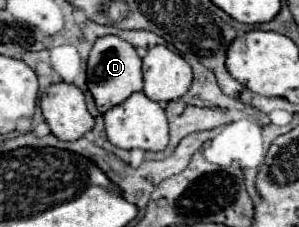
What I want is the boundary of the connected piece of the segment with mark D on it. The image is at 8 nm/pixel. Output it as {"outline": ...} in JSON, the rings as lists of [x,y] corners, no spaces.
{"outline":[[[116,35],[100,37],[88,57],[88,89],[92,91],[100,113],[120,105],[132,93],[142,91],[142,59],[138,57],[136,49]]]}

